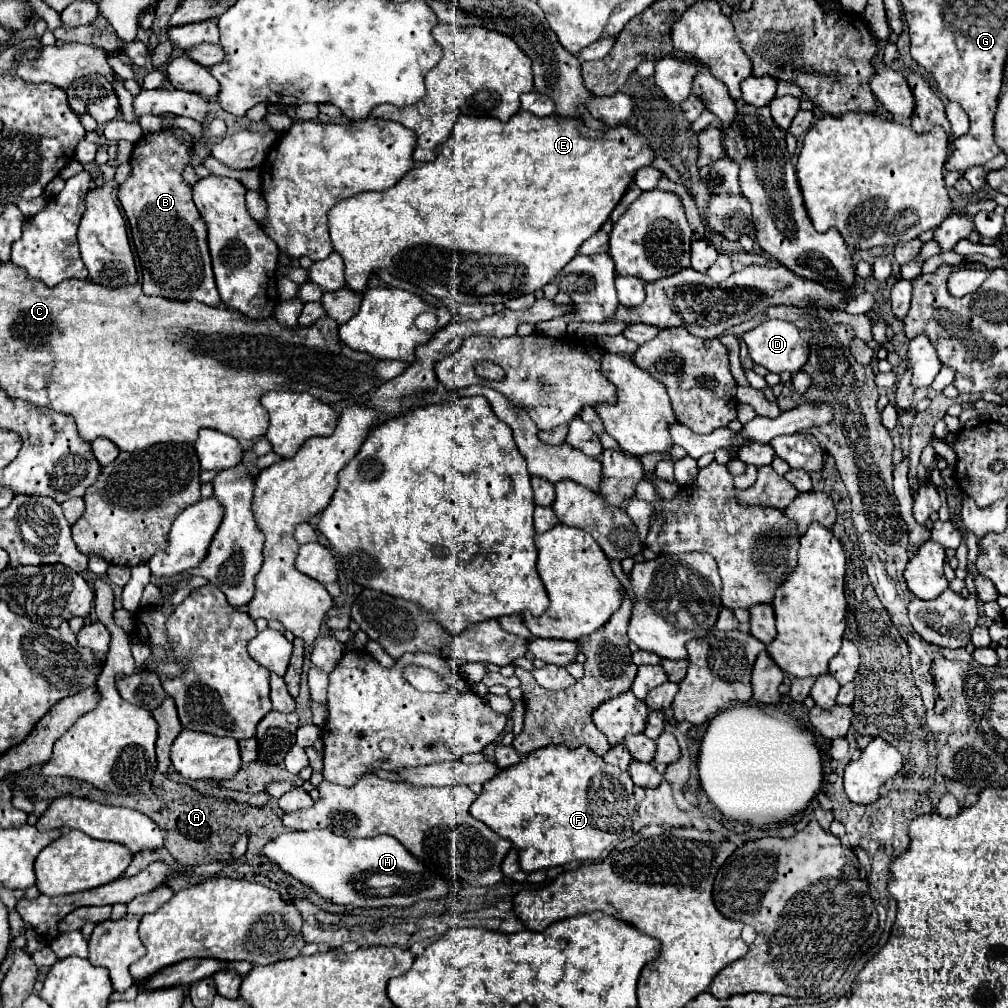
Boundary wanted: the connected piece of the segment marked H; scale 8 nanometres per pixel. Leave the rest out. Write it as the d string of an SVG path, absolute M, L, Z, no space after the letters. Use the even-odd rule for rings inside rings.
M330 830L284 832L270 840L260 854L332 904L358 908L410 906L416 900L440 898L460 888L458 884L448 884L432 876L432 872L428 872L420 860L414 860L414 856L392 836L342 838Z

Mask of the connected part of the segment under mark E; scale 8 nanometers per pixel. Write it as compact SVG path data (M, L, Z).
M526 110L516 112L508 122L502 122L496 118L458 116L452 134L444 142L444 148L442 146L438 148L438 156L434 162L424 162L422 166L412 168L410 172L404 174L402 180L398 180L388 190L364 192L364 194L350 196L350 198L338 202L328 212L328 230L330 230L334 252L342 256L344 266L346 266L346 288L352 292L364 292L368 274L384 268L394 278L410 282L412 286L418 286L426 294L436 296L440 300L466 302L466 304L478 304L478 302L496 304L496 302L504 302L508 298L530 294L538 288L544 288L576 256L582 242L600 230L600 226L608 220L612 208L624 196L636 170L642 166L648 166L652 162L652 158L654 158L654 152L648 146L648 140L642 134L638 134L626 126L608 128L606 132L594 132L588 126L584 126L580 120L558 120L554 116L536 118L534 114L530 114Z

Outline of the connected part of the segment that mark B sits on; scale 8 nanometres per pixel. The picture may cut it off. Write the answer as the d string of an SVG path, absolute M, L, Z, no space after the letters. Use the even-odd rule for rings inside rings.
M162 130L158 134L144 136L132 152L130 166L132 166L132 176L118 186L118 200L128 216L130 230L132 230L132 240L142 264L142 290L148 296L162 296L168 300L198 300L208 306L218 306L220 304L220 294L214 284L214 274L210 266L210 254L208 254L208 244L206 244L206 224L200 218L194 200L192 200L192 190L188 184L182 180L182 170L188 166L192 156L192 150L188 144L182 144L172 130Z

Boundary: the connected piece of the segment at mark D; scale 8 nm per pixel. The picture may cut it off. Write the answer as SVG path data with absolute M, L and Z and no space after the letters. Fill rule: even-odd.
M766 320L760 326L748 330L744 334L744 342L748 346L748 354L754 360L754 364L764 366L768 372L774 374L796 374L808 360L808 342L800 338L800 330L784 320Z

